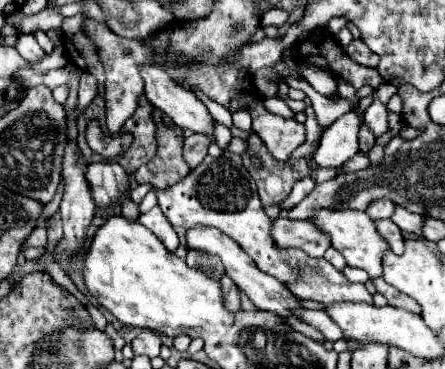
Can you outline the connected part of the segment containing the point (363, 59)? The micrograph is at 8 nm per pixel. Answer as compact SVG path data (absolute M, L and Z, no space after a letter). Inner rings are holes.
M353 40L345 52L351 56L351 60L355 60L357 64L363 64L363 66L371 66L375 68L379 64L379 56L375 52L371 52L367 48L367 44L363 44L363 40Z

